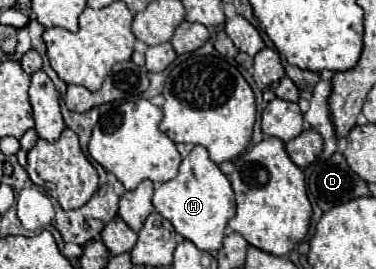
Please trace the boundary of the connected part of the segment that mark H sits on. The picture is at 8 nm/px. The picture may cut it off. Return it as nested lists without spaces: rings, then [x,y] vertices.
[[[196,145],[188,157],[182,159],[178,177],[156,187],[152,203],[156,211],[174,225],[176,233],[192,241],[200,251],[218,251],[222,247],[228,219],[236,215],[232,185],[218,165],[210,161],[208,151],[202,145]]]

